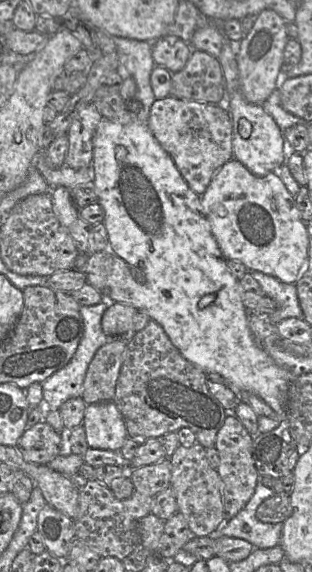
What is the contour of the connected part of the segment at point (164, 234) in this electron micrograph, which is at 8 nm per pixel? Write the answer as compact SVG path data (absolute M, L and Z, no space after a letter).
M103 119L95 131L92 145L92 165L94 169L93 182L98 197L98 203L104 211L103 223L108 234L110 246L114 253L100 251L89 256L84 267L86 283L94 287L102 296L107 296L114 302L127 304L137 310L146 312L151 319L154 319L162 326L173 345L180 351L186 360L202 369L208 375L209 373L217 373L224 379L236 385L241 391L247 391L257 395L277 414L286 419L288 392L294 378L286 368L278 365L266 350L256 342L249 328L247 310L242 303L239 280L229 271L227 260L222 255L222 252L212 234L211 226L203 214L201 196L197 195L190 189L171 156L156 141L145 123L133 120L129 124L122 125L120 123Z

